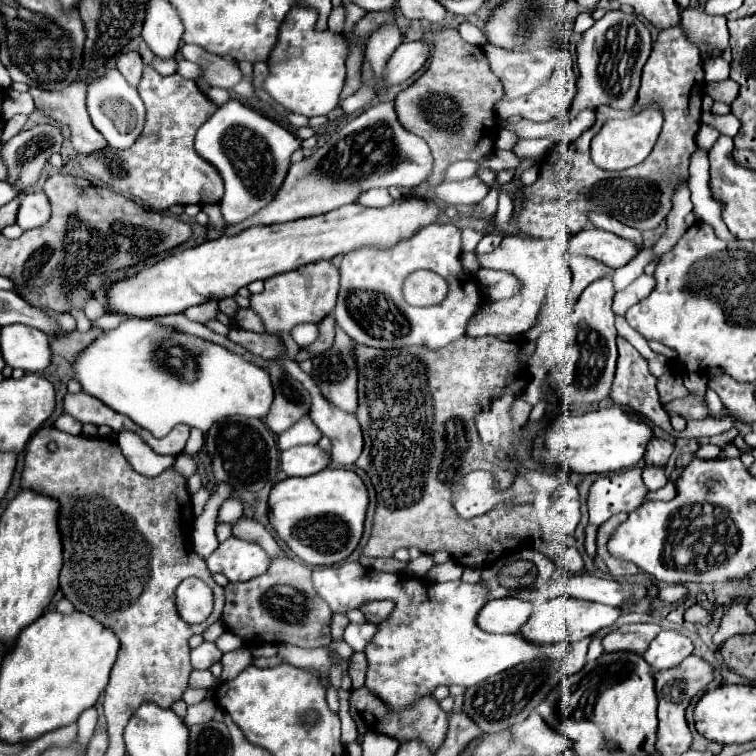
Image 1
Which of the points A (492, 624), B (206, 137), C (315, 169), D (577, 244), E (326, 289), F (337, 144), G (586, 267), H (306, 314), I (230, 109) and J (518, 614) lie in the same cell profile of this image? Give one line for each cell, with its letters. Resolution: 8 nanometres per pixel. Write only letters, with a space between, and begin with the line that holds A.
A J
B I
C F
D
E H
G

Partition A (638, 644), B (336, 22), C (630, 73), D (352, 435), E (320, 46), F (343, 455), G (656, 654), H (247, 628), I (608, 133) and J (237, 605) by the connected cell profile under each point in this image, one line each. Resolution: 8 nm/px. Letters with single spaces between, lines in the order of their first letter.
A
B
C
D F
E
G
H J
I

